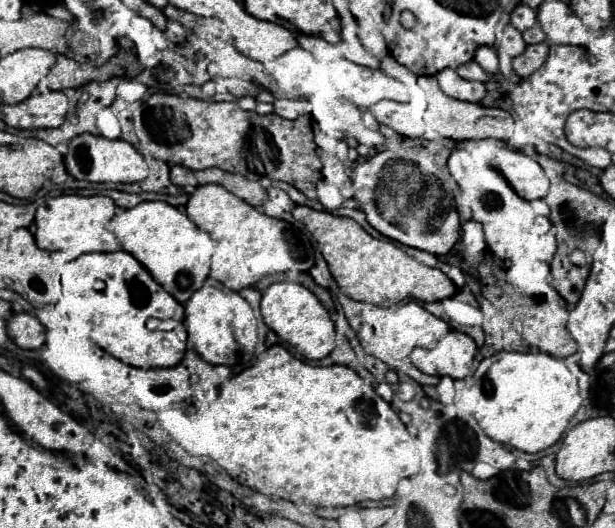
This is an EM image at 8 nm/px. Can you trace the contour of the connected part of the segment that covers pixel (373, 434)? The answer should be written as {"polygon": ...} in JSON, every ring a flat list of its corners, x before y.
{"polygon":[[273,345,267,351,263,351,257,356,255,362,245,371,237,375,231,376,223,385,221,385,221,393,217,399,217,423,221,429,223,439,227,441,235,461,251,471,261,471,265,477,273,477,281,483,289,483,289,485,297,485,297,489,303,491,303,499,311,505,321,505,321,507,345,507,345,505,359,505,367,499,373,501,383,501,383,499,391,499,395,495,397,483,405,477,415,475,415,459,419,459,417,455,417,439,409,433,409,429,405,427,405,423,399,419,397,411,375,393,375,387,365,383,365,379,351,367,347,365,329,365,329,367,319,367,319,365,309,365,301,359,297,359,295,355,291,355,287,349,283,349,281,345]]}

